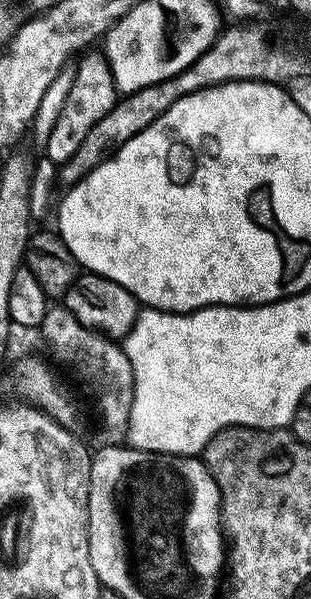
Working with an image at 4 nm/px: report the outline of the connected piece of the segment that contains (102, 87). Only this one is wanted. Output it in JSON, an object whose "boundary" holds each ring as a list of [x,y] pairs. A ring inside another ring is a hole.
{"boundary":[[[95,50],[88,51],[74,69],[75,78],[73,87],[69,90],[69,98],[65,98],[65,106],[57,118],[57,126],[53,126],[53,134],[49,134],[45,145],[47,156],[55,166],[63,164],[69,158],[73,158],[73,154],[77,154],[89,130],[93,130],[93,126],[97,126],[97,122],[101,122],[101,118],[105,118],[105,114],[113,110],[117,99],[115,79],[107,64],[106,55],[99,53],[98,56]]]}

